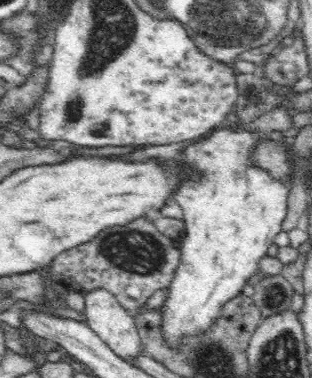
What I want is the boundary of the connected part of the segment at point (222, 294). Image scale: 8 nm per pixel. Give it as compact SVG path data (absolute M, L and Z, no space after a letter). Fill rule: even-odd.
M218 131L214 137L210 137L210 139L202 141L202 143L198 143L198 145L190 147L190 149L182 155L184 161L196 163L196 165L206 173L206 179L204 179L202 183L182 187L180 193L178 193L178 189L176 189L176 195L174 195L178 205L183 209L185 231L182 233L182 237L180 238L181 245L178 247L181 252L181 264L178 265L177 271L173 274L173 280L168 284L166 297L163 302L164 317L162 321L162 332L164 332L166 342L168 342L170 346L176 346L177 348L177 343L184 336L189 336L190 334L194 334L194 336L198 334L199 336L200 334L203 334L219 316L219 313L221 312L219 309L223 303L230 301L231 298L238 297L238 295L242 295L245 285L248 285L248 281L250 281L252 277L256 277L256 274L259 272L262 259L267 257L268 247L272 245L278 232L283 230L282 221L285 220L287 214L286 201L289 201L291 182L288 179L286 184L280 184L275 179L272 179L271 175L268 175L265 171L258 170L258 168L252 168L252 164L250 164L250 153L252 153L252 149L254 149L256 139L258 139L258 135L254 135L254 133L228 133L228 131Z

